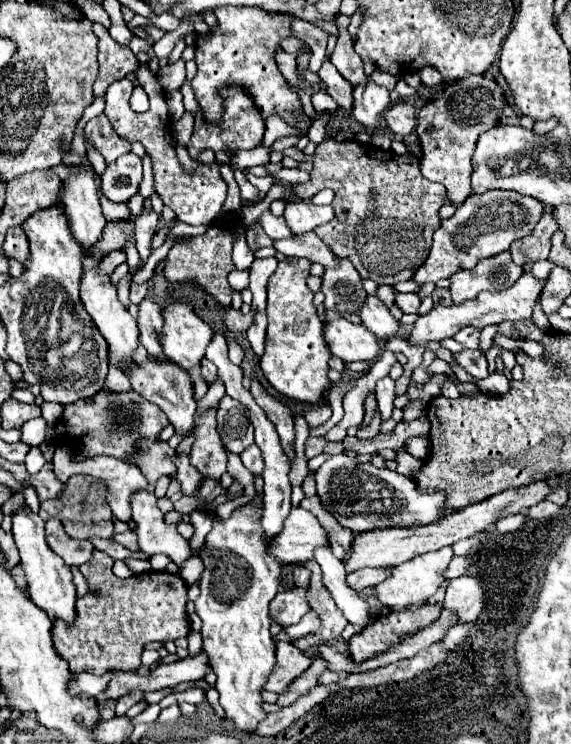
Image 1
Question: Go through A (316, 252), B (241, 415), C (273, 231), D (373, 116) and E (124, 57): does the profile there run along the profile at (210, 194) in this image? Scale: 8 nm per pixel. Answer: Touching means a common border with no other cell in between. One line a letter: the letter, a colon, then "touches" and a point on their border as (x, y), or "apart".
A: apart
B: apart
C: apart
D: apart
E: touches (112, 83)

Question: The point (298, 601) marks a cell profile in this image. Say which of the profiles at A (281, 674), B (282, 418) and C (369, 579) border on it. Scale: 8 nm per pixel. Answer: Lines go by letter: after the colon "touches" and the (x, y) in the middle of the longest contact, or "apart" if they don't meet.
A: touches (277, 623)
B: apart
C: apart

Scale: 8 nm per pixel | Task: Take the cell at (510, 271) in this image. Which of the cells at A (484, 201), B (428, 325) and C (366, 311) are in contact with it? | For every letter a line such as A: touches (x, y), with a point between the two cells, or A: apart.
A: touches (477, 262)
B: touches (474, 297)
C: apart

